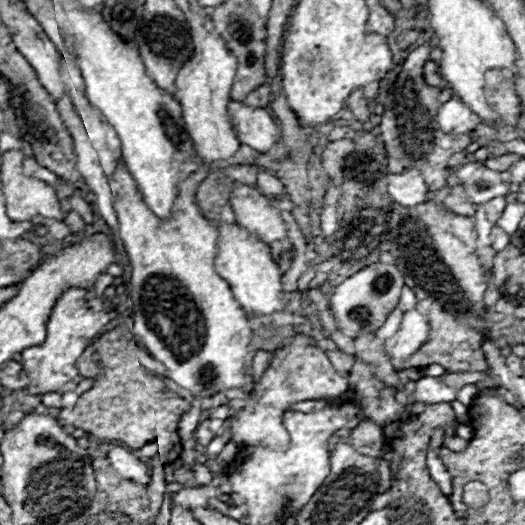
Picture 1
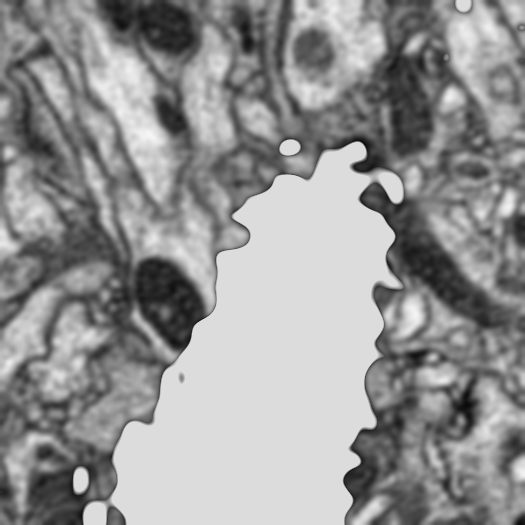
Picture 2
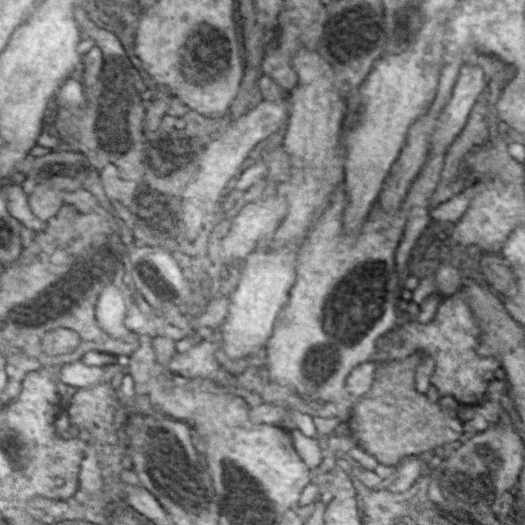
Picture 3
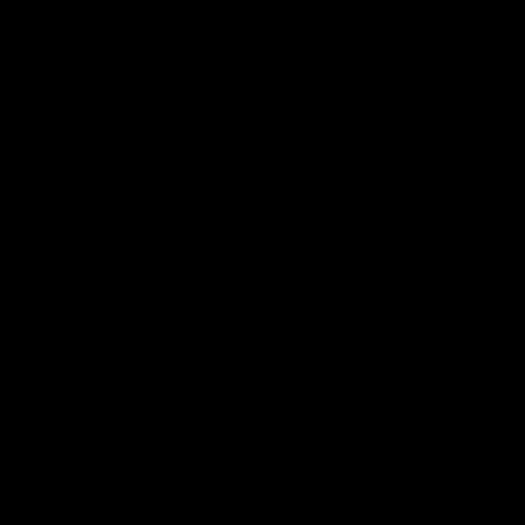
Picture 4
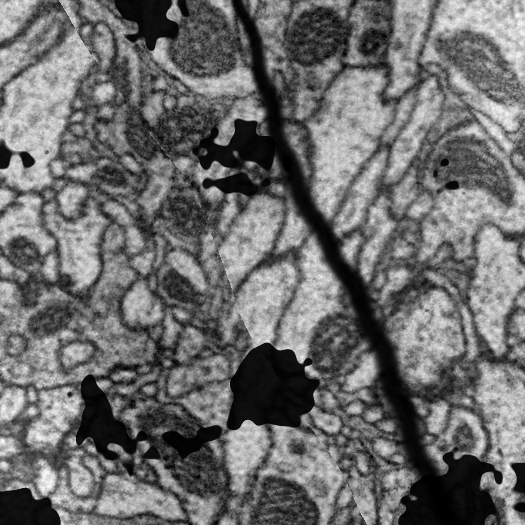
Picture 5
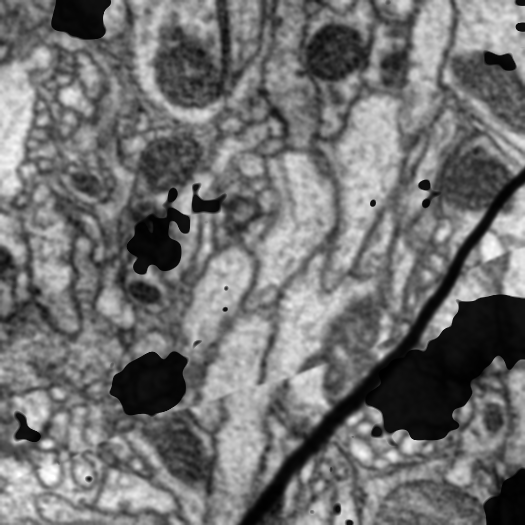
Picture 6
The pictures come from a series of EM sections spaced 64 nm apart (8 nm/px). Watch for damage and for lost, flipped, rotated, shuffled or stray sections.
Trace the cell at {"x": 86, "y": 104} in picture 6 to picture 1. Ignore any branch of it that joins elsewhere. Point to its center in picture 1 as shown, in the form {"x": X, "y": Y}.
{"x": 451, "y": 118}

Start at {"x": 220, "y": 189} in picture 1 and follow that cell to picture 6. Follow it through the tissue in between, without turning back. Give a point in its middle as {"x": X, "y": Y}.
{"x": 252, "y": 165}

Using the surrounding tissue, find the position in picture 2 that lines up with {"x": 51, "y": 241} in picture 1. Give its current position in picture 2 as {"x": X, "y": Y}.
{"x": 54, "y": 255}

